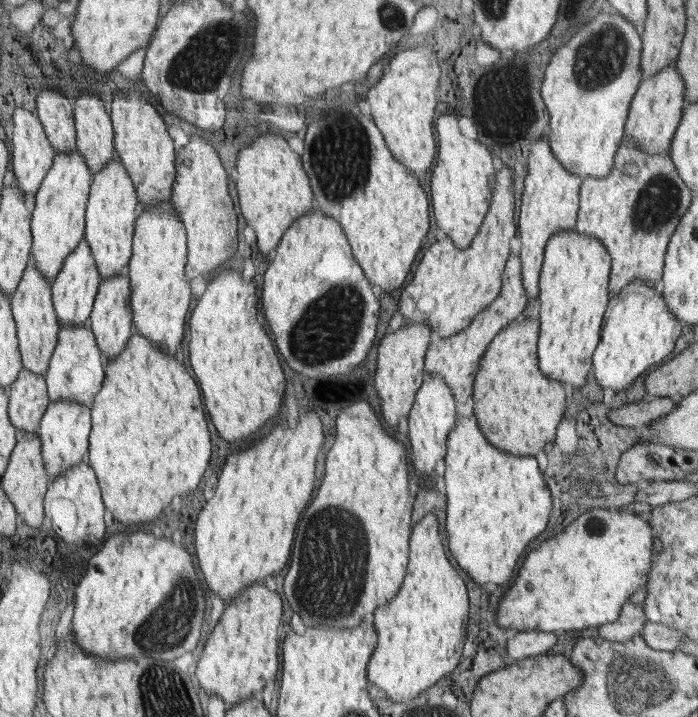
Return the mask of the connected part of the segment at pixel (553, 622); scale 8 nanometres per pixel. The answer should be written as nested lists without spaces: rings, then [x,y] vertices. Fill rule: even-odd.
[[[591,509],[580,515],[564,531],[542,542],[536,550],[526,555],[522,564],[522,574],[510,590],[500,590],[496,595],[498,624],[502,628],[512,628],[514,632],[542,631],[564,633],[567,630],[584,632],[587,628],[599,627],[614,622],[621,616],[623,605],[630,596],[644,587],[649,580],[649,570],[653,568],[652,548],[654,530],[647,517],[637,515],[630,509]]]

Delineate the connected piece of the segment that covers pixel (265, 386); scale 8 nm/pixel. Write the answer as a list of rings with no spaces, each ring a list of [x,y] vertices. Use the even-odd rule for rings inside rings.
[[[219,270],[191,311],[188,330],[192,372],[202,382],[212,424],[231,446],[246,446],[244,440],[278,416],[286,390],[276,350],[258,322],[256,283],[245,283],[240,272]]]

